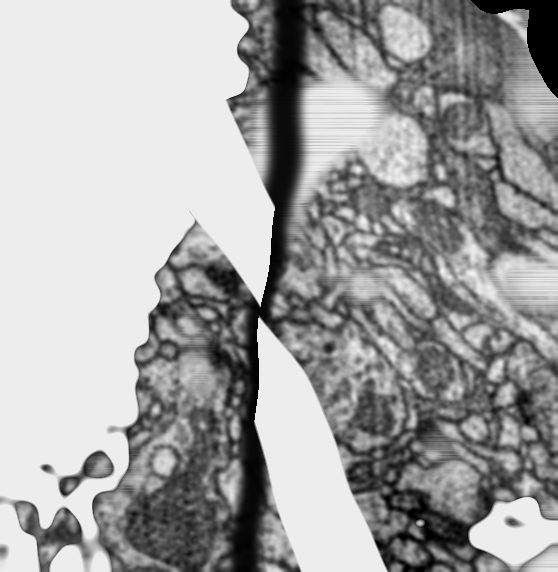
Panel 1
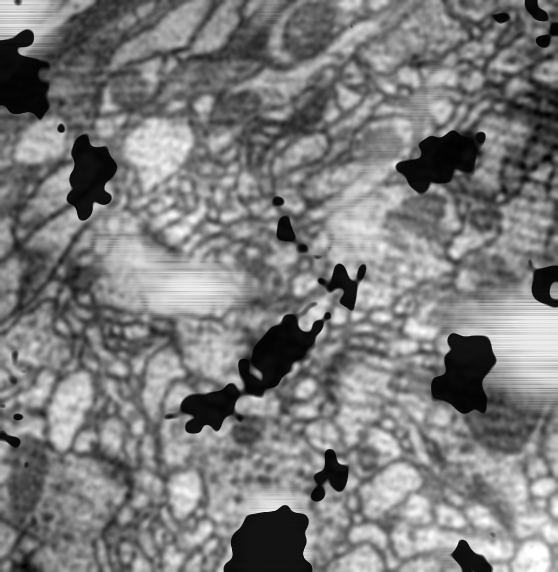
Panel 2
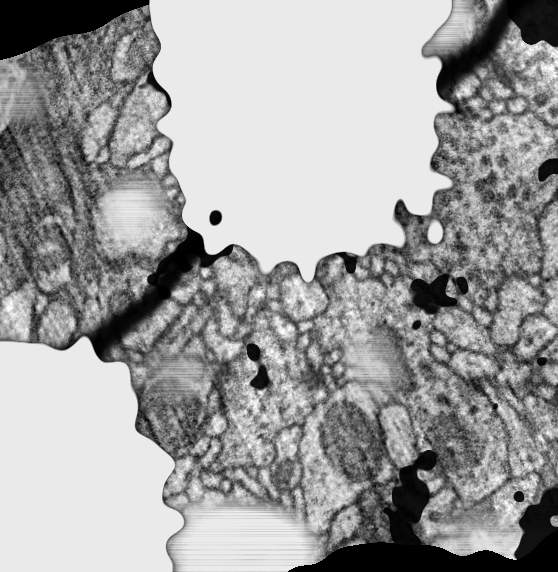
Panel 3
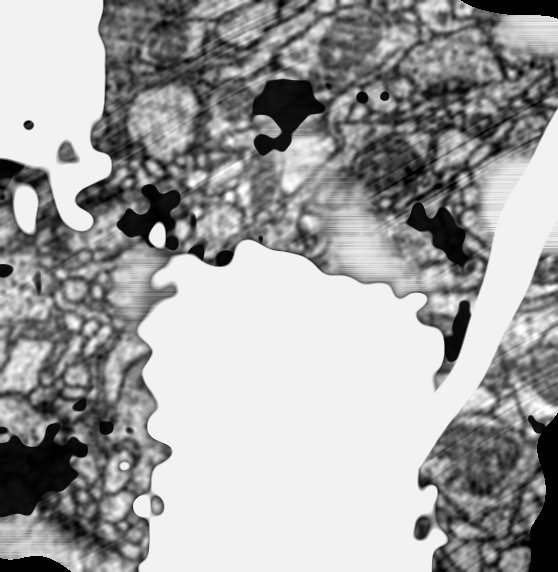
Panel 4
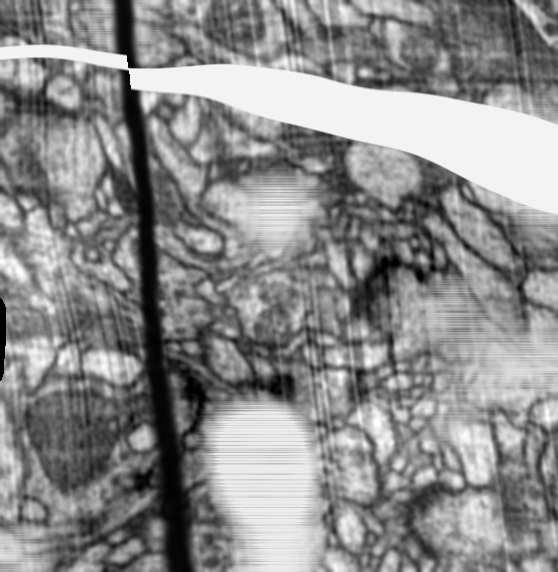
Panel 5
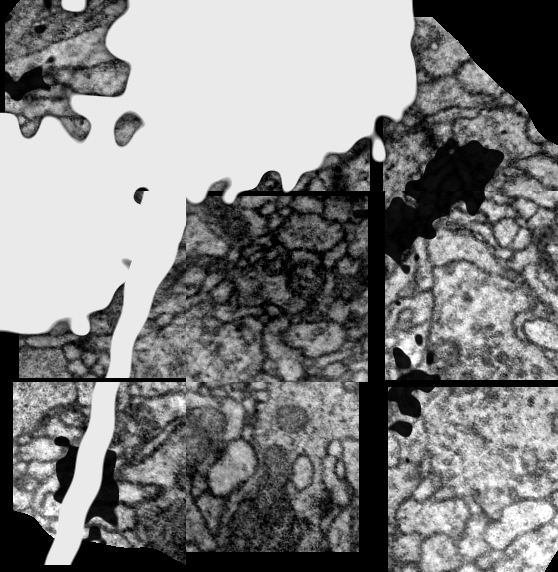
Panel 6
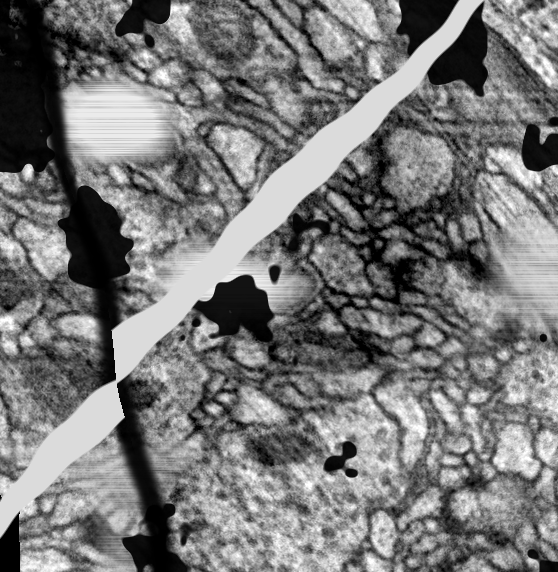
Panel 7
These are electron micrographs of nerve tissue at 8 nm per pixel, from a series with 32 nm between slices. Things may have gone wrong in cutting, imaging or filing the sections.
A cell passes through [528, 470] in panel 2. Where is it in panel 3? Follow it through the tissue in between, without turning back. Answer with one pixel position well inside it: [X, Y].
[524, 457]

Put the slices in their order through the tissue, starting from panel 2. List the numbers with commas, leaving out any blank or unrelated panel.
2, 1, 5, 6, 4, 7, 3

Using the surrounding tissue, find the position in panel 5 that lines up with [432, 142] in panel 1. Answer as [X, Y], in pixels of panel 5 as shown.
[400, 81]

